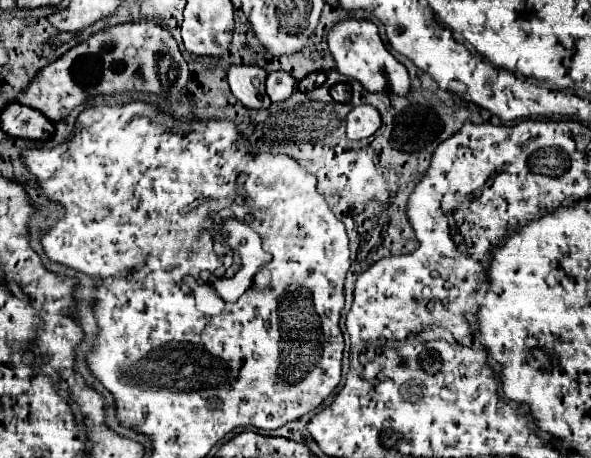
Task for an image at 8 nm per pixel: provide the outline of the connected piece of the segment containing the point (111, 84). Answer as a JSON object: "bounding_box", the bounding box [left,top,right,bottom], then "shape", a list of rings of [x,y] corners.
{"bounding_box":[16,19,188,121],"shape":[[[154,19],[126,21],[114,27],[106,27],[84,43],[66,51],[60,59],[40,69],[28,87],[16,97],[18,103],[38,109],[52,121],[64,119],[74,107],[98,93],[138,91],[154,93],[176,101],[188,81],[188,63],[184,61],[176,39]]]}

